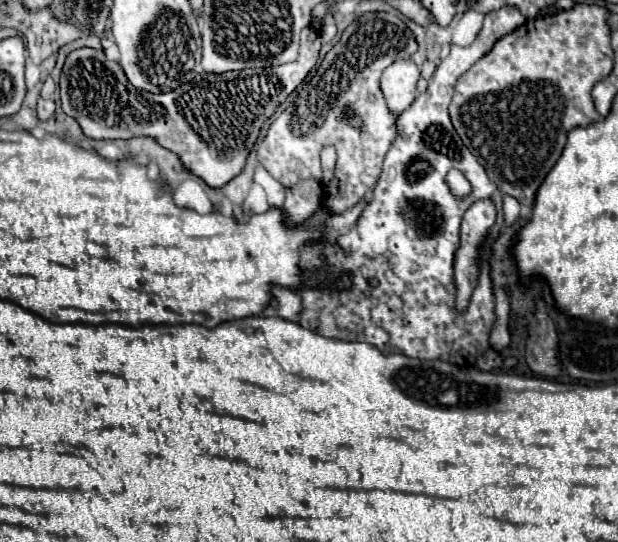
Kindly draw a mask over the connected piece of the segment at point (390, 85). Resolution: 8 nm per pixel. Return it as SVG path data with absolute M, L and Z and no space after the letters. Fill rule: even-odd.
M411 60L393 62L381 76L381 92L389 110L397 116L411 106L417 96L419 68Z

